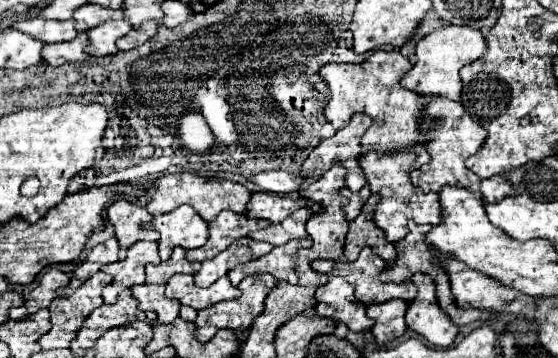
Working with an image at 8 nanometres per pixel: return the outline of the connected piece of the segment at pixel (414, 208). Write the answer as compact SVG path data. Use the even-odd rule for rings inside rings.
M369 151L367 155L359 157L359 165L363 167L367 175L367 183L373 193L383 195L381 203L375 209L375 223L381 227L387 235L389 243L397 243L407 233L407 223L413 219L417 225L439 225L441 223L441 205L437 193L423 193L419 187L415 187L409 179L409 173L413 169L419 169L417 155L413 151L397 151L397 153L377 153Z

